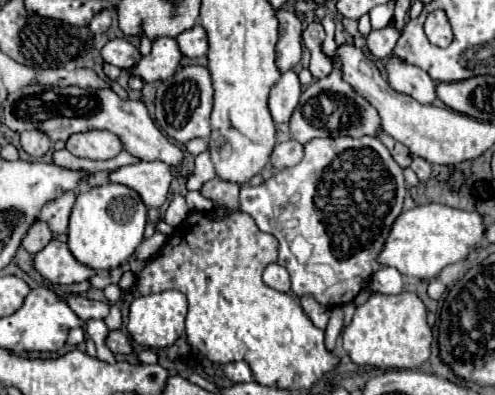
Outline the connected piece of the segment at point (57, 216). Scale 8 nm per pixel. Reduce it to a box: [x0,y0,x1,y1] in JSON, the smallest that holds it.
[39,190,77,234]

